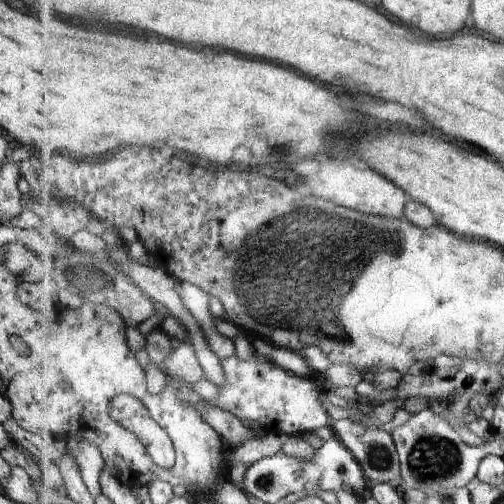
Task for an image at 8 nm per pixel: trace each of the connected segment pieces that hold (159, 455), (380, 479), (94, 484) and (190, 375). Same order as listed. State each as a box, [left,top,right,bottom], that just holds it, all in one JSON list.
[[110,396,176,470],[329,418,402,486],[64,438,106,498],[165,341,206,385]]

